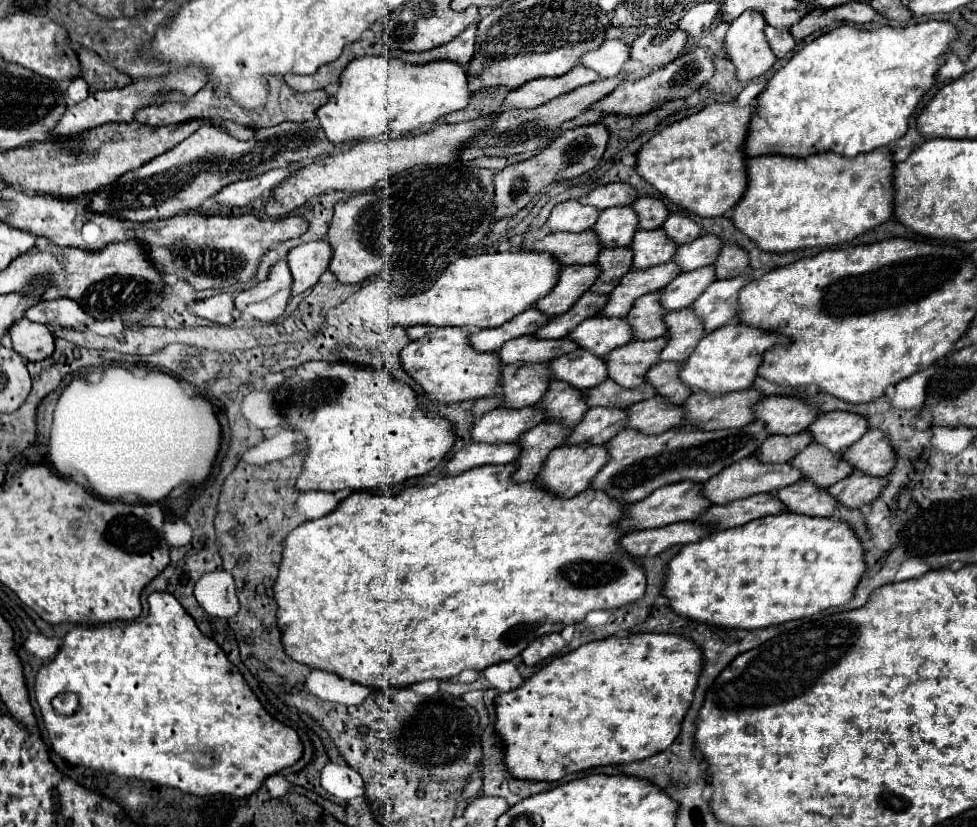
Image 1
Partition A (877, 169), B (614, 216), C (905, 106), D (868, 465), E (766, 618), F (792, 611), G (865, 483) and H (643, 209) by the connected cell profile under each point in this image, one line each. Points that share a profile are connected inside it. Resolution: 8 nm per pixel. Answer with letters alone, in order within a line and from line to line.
A
B
C
D
E F
G
H

